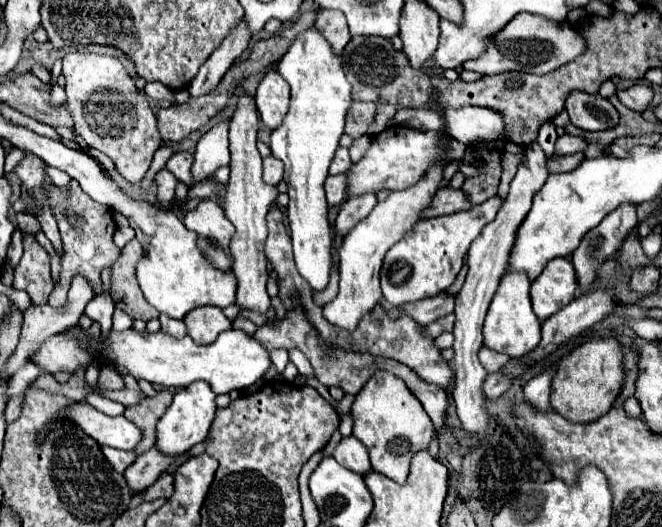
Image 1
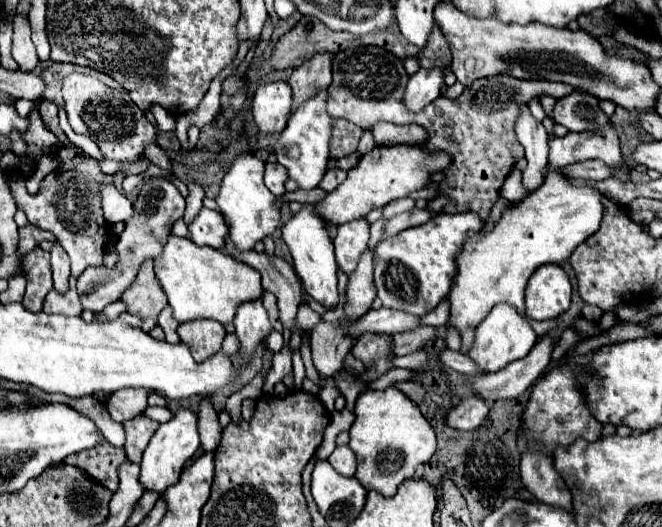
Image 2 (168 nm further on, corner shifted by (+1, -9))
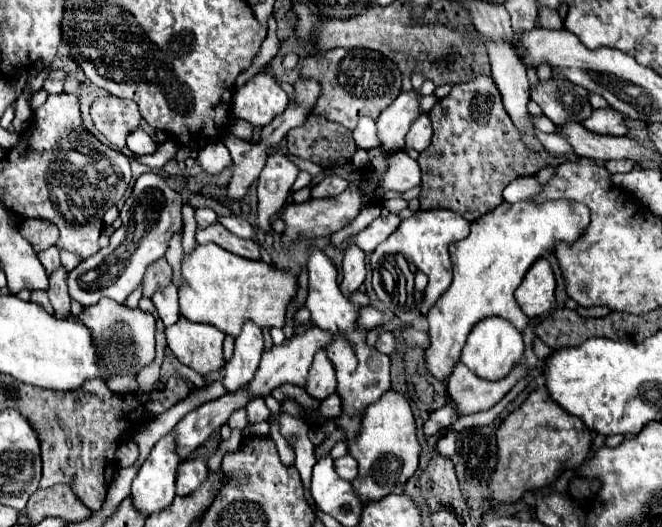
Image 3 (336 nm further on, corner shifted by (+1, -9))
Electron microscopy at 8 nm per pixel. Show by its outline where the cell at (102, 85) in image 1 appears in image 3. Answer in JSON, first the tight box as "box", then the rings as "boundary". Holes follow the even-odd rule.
{"box":[91,95,141,149],"boundary":[[[113,95],[97,97],[91,105],[91,117],[103,137],[117,149],[125,147],[127,135],[135,131],[141,121],[135,101],[119,99]]]}

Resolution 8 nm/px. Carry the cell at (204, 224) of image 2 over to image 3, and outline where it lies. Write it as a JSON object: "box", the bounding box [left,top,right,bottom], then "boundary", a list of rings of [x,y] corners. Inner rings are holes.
{"box":[195,207,217,229],"boundary":[[[199,207],[199,209],[195,209],[195,219],[197,219],[197,225],[199,225],[201,229],[205,229],[205,227],[209,227],[211,223],[217,221],[217,215],[215,215],[215,211],[209,209],[209,207]]]}

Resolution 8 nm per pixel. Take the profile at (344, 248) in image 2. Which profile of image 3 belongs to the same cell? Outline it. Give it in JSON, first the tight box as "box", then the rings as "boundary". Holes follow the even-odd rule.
{"box":[341,245,365,297],"boundary":[[[349,245],[343,259],[343,281],[341,293],[349,297],[365,281],[365,253],[357,245]]]}

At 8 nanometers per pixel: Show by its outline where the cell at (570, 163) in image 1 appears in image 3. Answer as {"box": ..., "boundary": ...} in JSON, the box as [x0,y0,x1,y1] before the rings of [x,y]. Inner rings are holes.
{"box":[605,159,633,173],"boundary":[[[621,159],[621,161],[607,161],[605,163],[605,169],[609,173],[627,173],[633,169],[633,161],[627,161],[627,159]]]}

